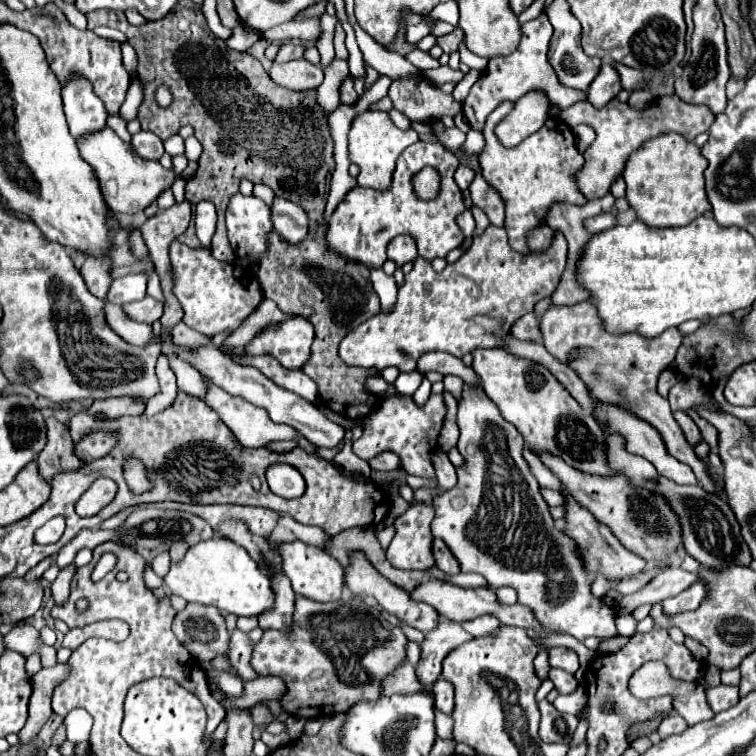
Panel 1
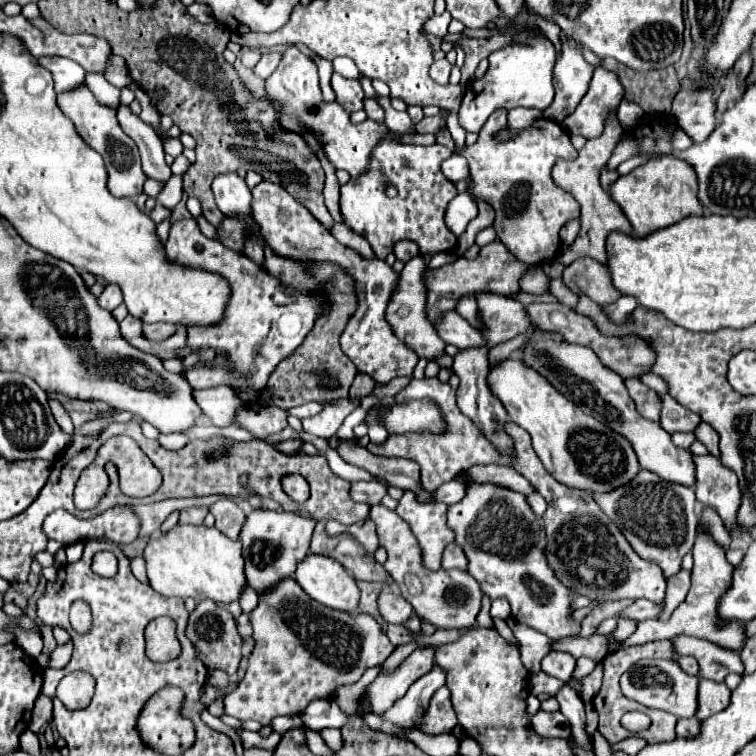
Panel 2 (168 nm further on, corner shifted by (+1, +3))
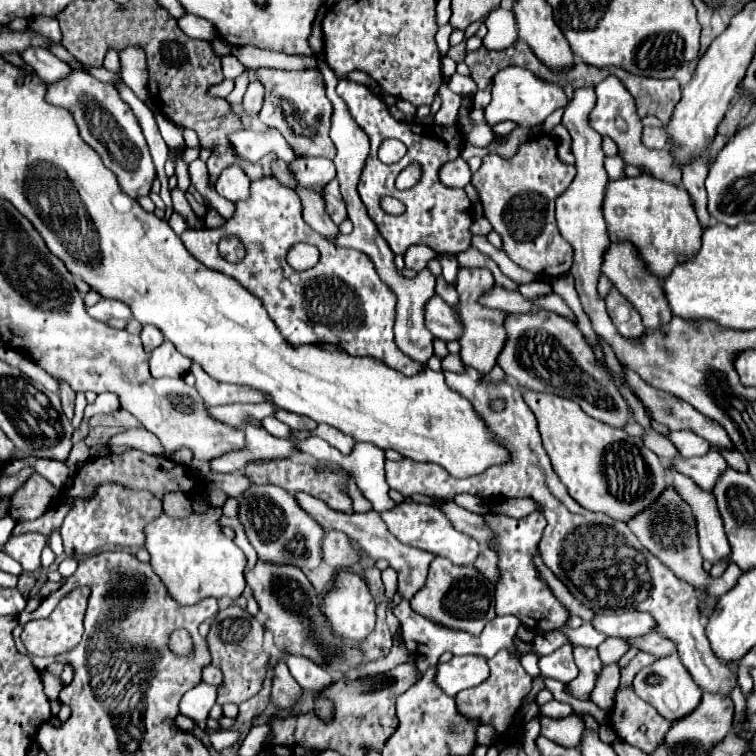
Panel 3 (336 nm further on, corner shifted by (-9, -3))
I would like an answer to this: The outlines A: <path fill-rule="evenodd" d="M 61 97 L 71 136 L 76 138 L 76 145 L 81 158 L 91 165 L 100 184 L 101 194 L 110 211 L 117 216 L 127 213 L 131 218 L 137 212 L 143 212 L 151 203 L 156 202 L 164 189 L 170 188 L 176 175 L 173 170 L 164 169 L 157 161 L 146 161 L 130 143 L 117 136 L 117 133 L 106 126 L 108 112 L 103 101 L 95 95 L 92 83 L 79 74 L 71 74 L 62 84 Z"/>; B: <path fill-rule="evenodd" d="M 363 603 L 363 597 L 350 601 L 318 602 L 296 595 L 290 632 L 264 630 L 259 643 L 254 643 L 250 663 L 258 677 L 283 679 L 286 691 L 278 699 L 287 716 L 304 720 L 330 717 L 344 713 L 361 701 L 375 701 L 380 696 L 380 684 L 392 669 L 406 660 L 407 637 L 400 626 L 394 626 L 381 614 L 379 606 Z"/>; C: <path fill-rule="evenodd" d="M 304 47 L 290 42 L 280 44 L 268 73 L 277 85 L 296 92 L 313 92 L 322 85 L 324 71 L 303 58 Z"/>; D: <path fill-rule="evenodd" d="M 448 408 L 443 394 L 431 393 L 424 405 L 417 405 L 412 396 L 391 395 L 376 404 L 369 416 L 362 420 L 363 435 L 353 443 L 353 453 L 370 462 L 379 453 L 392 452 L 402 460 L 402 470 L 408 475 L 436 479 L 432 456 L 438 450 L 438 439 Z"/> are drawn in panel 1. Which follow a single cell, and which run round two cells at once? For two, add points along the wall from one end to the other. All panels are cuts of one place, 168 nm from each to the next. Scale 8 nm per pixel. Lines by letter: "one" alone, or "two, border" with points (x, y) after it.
A: two, border (105, 126), (97, 131), (87, 132), (76, 138)
B: one
C: two, border (302, 58), (294, 58), (282, 63), (273, 63)
D: one

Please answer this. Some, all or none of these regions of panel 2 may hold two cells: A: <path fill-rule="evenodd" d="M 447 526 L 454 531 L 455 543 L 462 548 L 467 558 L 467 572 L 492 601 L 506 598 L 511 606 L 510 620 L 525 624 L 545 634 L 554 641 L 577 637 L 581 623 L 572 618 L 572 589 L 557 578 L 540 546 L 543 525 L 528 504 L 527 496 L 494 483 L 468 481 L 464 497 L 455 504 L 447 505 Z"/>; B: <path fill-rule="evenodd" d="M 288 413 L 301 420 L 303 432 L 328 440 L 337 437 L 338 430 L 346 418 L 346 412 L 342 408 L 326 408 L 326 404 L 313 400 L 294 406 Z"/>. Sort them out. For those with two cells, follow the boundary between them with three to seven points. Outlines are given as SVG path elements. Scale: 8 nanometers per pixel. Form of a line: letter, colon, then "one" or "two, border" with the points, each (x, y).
A: one
B: two, border (324, 404), (323, 408), (313, 416), (305, 417), (301, 420)

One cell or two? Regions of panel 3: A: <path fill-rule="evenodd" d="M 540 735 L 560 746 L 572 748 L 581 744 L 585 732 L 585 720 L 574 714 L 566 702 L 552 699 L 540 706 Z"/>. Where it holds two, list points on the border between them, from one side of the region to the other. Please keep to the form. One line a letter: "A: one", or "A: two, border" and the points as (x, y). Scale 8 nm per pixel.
A: two, border (540, 713), (554, 717), (573, 714)

